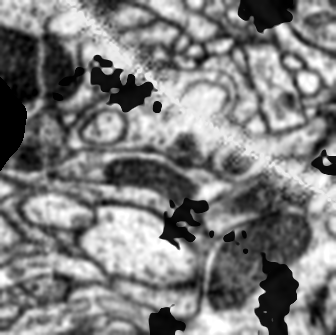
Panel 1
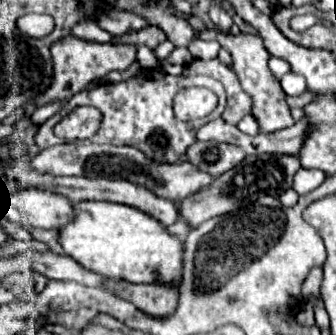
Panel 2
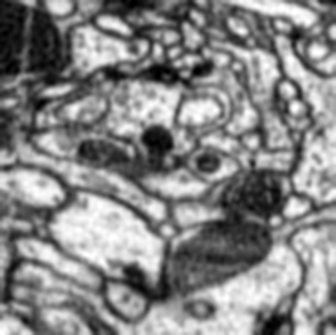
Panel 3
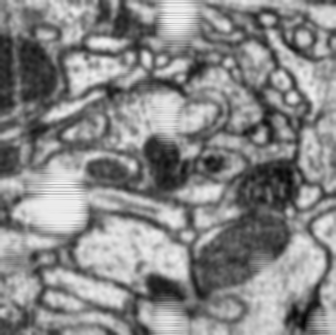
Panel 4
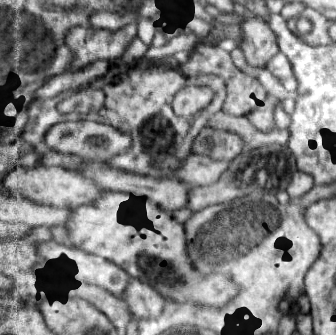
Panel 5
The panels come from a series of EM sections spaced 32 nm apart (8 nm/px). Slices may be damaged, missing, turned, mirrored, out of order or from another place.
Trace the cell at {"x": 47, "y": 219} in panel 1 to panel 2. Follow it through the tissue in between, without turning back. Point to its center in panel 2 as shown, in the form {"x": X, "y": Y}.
{"x": 32, "y": 207}

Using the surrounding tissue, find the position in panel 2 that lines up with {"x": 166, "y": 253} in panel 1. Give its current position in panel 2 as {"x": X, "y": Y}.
{"x": 142, "y": 247}

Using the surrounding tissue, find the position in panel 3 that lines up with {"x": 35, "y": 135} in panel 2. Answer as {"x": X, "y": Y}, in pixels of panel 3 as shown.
{"x": 36, "y": 113}

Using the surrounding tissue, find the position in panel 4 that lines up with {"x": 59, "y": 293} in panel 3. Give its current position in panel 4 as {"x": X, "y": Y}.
{"x": 87, "y": 315}

